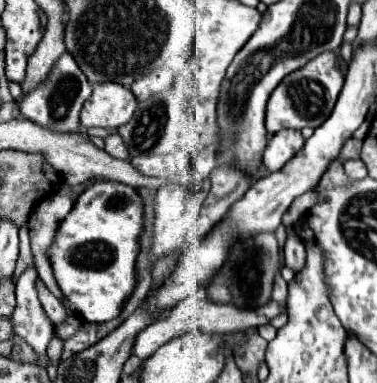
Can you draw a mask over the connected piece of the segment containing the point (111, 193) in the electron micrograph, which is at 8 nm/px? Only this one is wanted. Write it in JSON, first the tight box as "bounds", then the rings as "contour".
{"bounds":[48,181,142,323],"contour":[[[96,181],[76,199],[48,249],[48,261],[68,311],[88,323],[106,323],[120,313],[136,283],[134,263],[142,223],[142,199],[128,185]]]}

